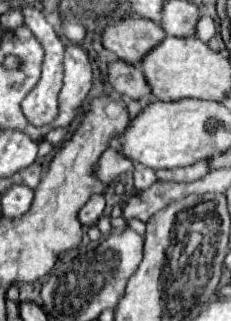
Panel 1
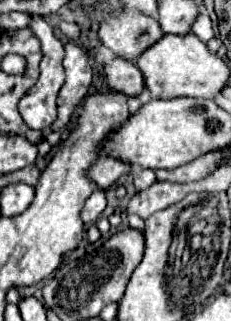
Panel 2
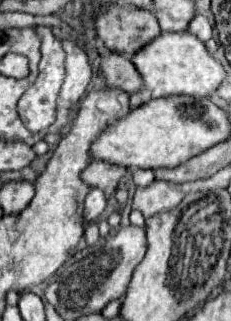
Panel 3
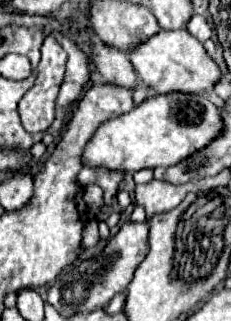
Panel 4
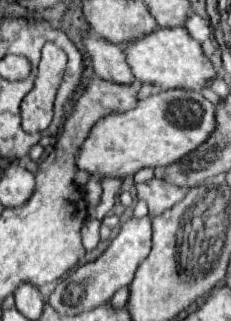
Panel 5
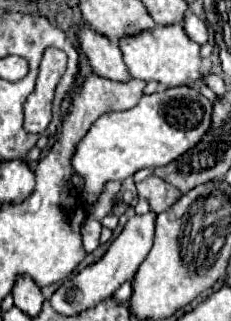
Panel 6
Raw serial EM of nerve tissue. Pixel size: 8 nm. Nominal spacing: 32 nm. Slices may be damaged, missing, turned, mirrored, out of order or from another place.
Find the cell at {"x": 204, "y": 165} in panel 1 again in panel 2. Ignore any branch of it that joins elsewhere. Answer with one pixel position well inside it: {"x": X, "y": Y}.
{"x": 202, "y": 166}

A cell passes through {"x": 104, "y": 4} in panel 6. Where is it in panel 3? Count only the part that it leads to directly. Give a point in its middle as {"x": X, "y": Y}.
{"x": 122, "y": 28}

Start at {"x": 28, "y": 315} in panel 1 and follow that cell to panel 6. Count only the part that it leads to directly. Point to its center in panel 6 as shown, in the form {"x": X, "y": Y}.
{"x": 28, "y": 296}

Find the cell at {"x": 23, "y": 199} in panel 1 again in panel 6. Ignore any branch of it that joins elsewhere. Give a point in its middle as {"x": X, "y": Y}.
{"x": 14, "y": 181}

